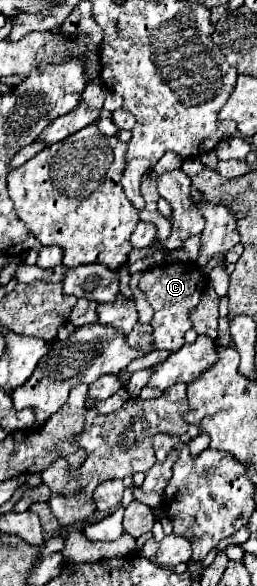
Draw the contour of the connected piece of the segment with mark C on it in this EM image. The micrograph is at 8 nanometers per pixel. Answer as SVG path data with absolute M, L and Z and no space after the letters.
M177 261L157 265L145 273L141 273L138 283L139 289L145 293L155 315L150 325L153 329L153 350L177 351L185 345L185 333L193 327L189 319L189 309L195 307L201 299L201 291L207 287L207 279L193 261Z

